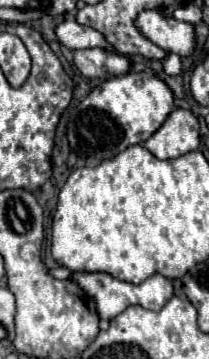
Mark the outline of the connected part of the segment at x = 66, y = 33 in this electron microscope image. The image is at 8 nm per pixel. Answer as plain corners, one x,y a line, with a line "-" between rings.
63,21
55,27
57,39
69,47
69,49
87,49
87,47
97,47
97,45
107,45
105,37
97,33
95,29
83,27
77,21

